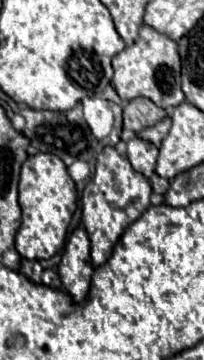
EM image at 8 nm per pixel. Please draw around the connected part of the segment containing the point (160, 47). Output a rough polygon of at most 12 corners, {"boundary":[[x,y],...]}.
{"boundary":[[140,28],[112,60],[112,86],[126,102],[184,102],[178,44]]}

